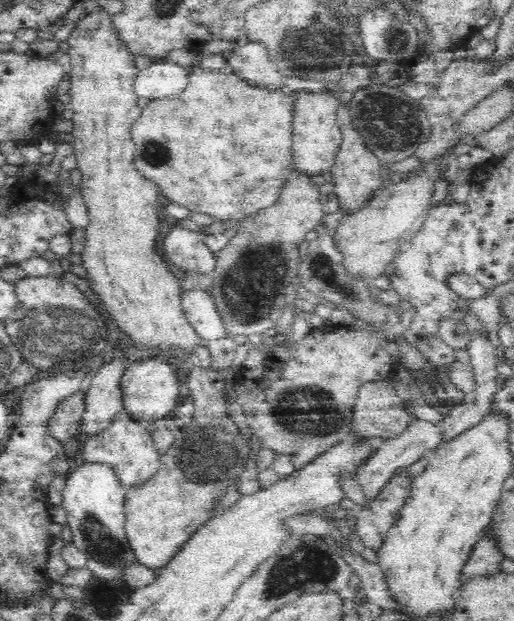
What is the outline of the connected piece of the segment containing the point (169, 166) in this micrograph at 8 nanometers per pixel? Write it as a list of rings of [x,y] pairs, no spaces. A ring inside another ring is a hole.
[[[195,63],[195,64],[193,64],[193,65],[191,65],[191,66],[190,66],[190,67],[193,67],[193,69],[187,69],[187,71],[186,71],[186,73],[189,73],[189,77],[187,77],[187,87],[185,87],[185,89],[183,89],[183,91],[181,91],[181,93],[179,93],[179,95],[177,95],[177,93],[175,93],[175,94],[173,94],[173,95],[169,95],[169,97],[163,97],[163,98],[157,98],[157,99],[154,99],[154,100],[149,100],[149,103],[148,103],[148,104],[146,104],[146,105],[145,105],[145,107],[142,107],[142,114],[141,114],[141,117],[139,117],[139,119],[138,119],[138,120],[137,120],[137,121],[136,121],[136,122],[135,122],[135,125],[133,125],[133,127],[132,127],[132,130],[131,130],[131,135],[132,135],[132,139],[133,139],[133,142],[134,142],[134,143],[135,143],[135,150],[136,150],[136,155],[135,155],[135,166],[136,166],[136,167],[137,167],[137,170],[139,170],[139,171],[141,171],[141,174],[145,174],[145,177],[147,177],[147,178],[149,178],[149,179],[151,179],[151,180],[153,180],[153,181],[155,181],[155,182],[156,182],[156,183],[157,183],[157,184],[158,184],[158,186],[159,186],[159,187],[160,187],[160,189],[161,189],[161,192],[163,192],[163,194],[164,194],[164,195],[165,195],[165,196],[166,196],[166,197],[167,197],[167,198],[168,198],[168,199],[169,199],[169,200],[170,200],[170,201],[173,201],[173,202],[174,202],[174,203],[176,203],[176,204],[179,204],[179,206],[184,206],[184,207],[185,207],[185,208],[187,208],[187,209],[189,209],[189,210],[190,210],[190,211],[191,211],[191,213],[192,213],[192,212],[200,212],[200,213],[201,213],[201,211],[203,211],[203,214],[207,214],[207,213],[213,213],[213,215],[215,215],[215,217],[219,217],[219,219],[214,219],[214,220],[219,220],[219,221],[222,221],[222,222],[224,222],[224,221],[225,221],[225,220],[227,220],[227,217],[235,217],[235,219],[243,219],[243,217],[249,217],[249,215],[253,215],[253,213],[255,213],[255,214],[257,214],[257,213],[258,213],[258,212],[259,212],[259,209],[264,209],[264,208],[267,208],[267,207],[270,207],[270,206],[273,206],[273,205],[275,205],[275,203],[277,203],[277,199],[278,199],[278,197],[279,197],[279,196],[280,196],[280,195],[279,195],[279,193],[281,193],[281,189],[283,189],[283,185],[285,185],[285,181],[287,181],[287,175],[289,175],[289,173],[291,173],[291,171],[293,171],[293,163],[291,163],[291,157],[293,157],[293,151],[291,151],[291,145],[293,145],[293,134],[294,134],[294,119],[295,119],[295,116],[296,116],[296,105],[297,105],[297,102],[298,102],[298,101],[299,101],[299,92],[297,92],[297,91],[293,91],[293,90],[291,90],[291,89],[289,89],[289,88],[288,88],[288,87],[287,87],[287,86],[286,86],[286,85],[285,85],[285,84],[284,84],[284,81],[282,81],[282,82],[279,82],[279,83],[278,83],[278,85],[275,85],[275,86],[265,86],[265,87],[255,87],[255,85],[249,85],[249,83],[247,83],[247,81],[245,81],[245,78],[244,78],[244,77],[239,77],[239,75],[235,75],[235,73],[237,73],[237,72],[236,72],[236,70],[235,70],[235,69],[234,69],[234,68],[233,68],[233,67],[231,67],[231,66],[230,66],[230,65],[229,65],[229,64],[228,64],[228,63],[227,63],[227,64],[226,64],[226,66],[223,66],[223,67],[221,67],[221,69],[211,69],[211,68],[203,68],[203,67],[202,67],[202,66],[200,66],[200,65],[198,65],[198,64],[197,64],[197,63]]]

